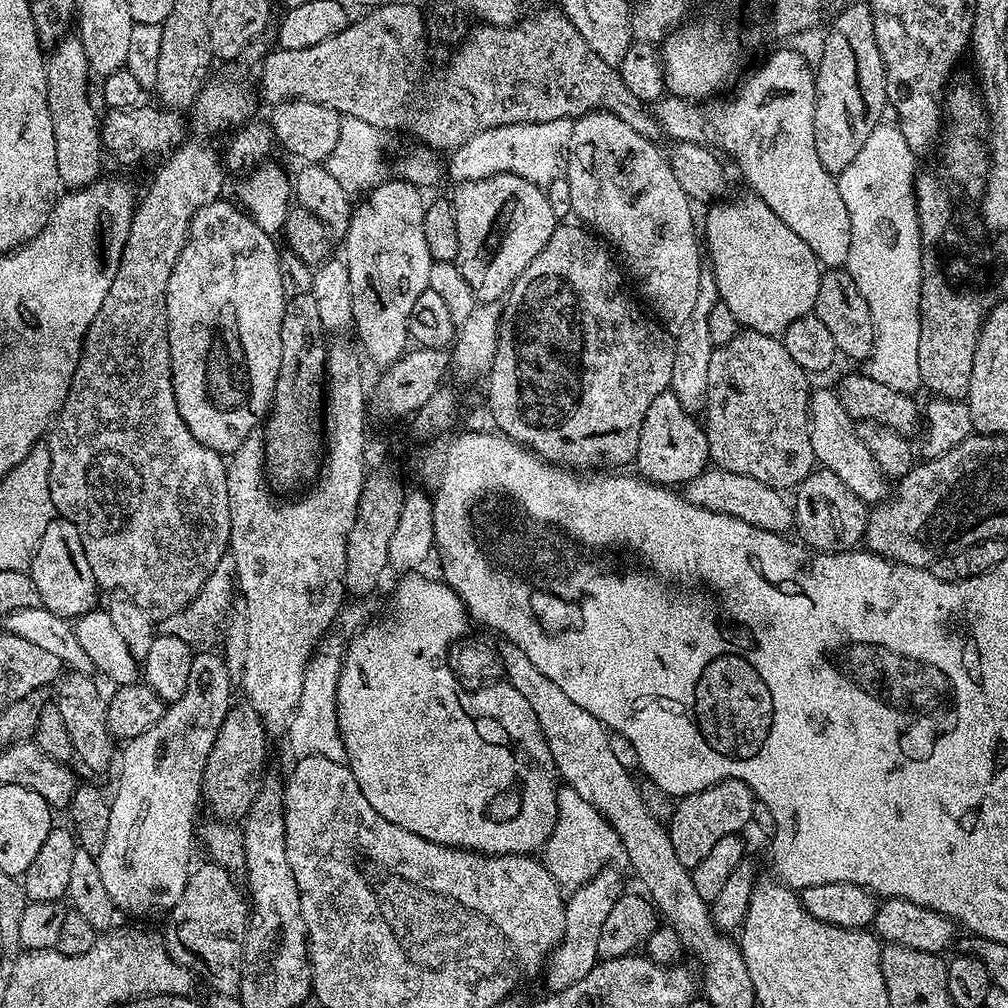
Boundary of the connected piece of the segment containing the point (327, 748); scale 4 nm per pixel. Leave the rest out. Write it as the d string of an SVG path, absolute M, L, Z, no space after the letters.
M326 656L323 660L313 658L308 662L308 669L302 682L302 698L298 698L298 706L288 724L286 741L293 757L317 756L330 758L330 762L339 764L347 761L346 746L342 742L342 734L338 726L338 710L336 709L336 695L340 681L341 657Z

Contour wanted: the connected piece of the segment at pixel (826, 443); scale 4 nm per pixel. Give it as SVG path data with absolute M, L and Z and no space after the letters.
M831 387L820 388L811 393L810 396L810 419L812 429L810 430L810 440L814 446L814 454L819 467L830 470L858 494L865 504L875 506L881 500L887 500L890 495L889 477L884 475L884 471L874 462L874 454L866 450L866 442L858 438L856 424L852 416L846 414L846 406L836 397L835 391Z

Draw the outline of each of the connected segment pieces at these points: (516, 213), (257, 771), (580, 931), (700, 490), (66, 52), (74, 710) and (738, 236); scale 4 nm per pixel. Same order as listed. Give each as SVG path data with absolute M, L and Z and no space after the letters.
M499 172L485 180L471 180L465 184L456 184L456 193L450 196L454 206L454 218L458 221L458 254L455 263L460 267L462 278L470 282L470 290L474 290L480 304L494 304L503 301L503 296L519 281L530 262L538 258L538 254L550 242L550 234L554 234L557 218L554 210L550 210L547 191L541 185L530 182L513 172Z
M233 703L222 722L222 730L218 730L218 738L214 738L210 758L204 767L202 800L204 804L208 803L217 821L240 822L248 815L250 806L266 783L264 767L268 764L268 743L270 737L264 731L262 718L251 704Z
M601 870L592 879L581 884L567 897L564 905L566 922L564 937L560 939L557 947L553 948L547 957L548 964L548 988L553 992L566 990L566 986L574 986L598 962L598 934L602 934L602 922L606 922L610 910L614 910L614 902L622 894L620 888L620 876L612 870Z
M715 466L709 467L698 478L694 478L686 486L686 499L694 506L717 512L723 516L733 516L746 522L751 528L761 528L777 534L791 533L794 528L794 508L783 491L766 486L766 482L758 482L758 478L750 478L746 474L724 472Z
M68 34L59 44L56 52L47 57L48 105L50 118L54 122L54 158L58 158L58 174L60 183L65 189L85 188L101 175L100 155L106 149L100 138L101 117L96 116L96 108L88 97L88 76L90 69L86 50L82 46L79 35Z
M65 671L55 689L54 703L66 722L66 734L70 734L75 759L80 759L92 772L104 772L114 764L114 737L108 731L108 700L92 678L87 672Z
M747 194L737 204L716 202L707 209L708 217L702 220L702 236L708 239L706 256L710 259L710 267L714 270L714 278L718 282L720 303L730 306L734 318L738 318L741 329L750 332L761 332L767 336L779 337L790 326L790 322L798 322L798 318L809 315L816 307L818 286L822 275L822 265L817 260L814 250L762 202L755 194Z

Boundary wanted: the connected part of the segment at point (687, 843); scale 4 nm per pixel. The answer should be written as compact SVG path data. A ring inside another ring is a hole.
M719 780L701 792L681 796L675 801L676 809L672 812L672 821L667 821L668 837L678 854L678 862L689 870L698 866L711 848L722 838L743 833L743 828L753 823L752 815L757 802L756 796L741 780Z

